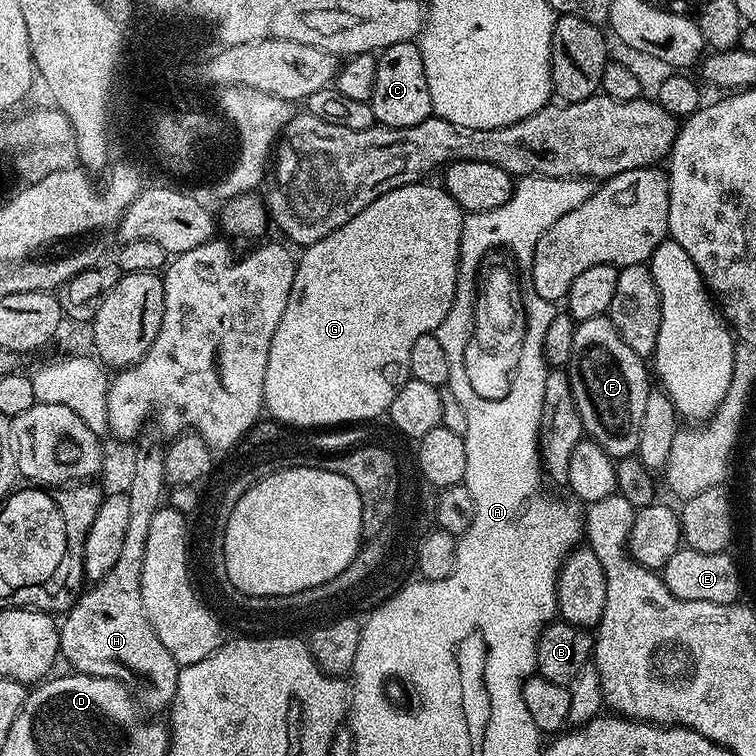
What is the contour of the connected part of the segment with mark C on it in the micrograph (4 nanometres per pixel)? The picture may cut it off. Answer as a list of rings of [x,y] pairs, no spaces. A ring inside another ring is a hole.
[[[407,40],[383,49],[376,56],[374,94],[370,101],[376,124],[386,128],[418,126],[433,115],[430,86],[426,86],[426,66],[422,66],[419,43]]]

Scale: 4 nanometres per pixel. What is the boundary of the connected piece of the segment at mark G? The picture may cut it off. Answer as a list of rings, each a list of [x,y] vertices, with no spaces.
[[[429,182],[398,186],[398,190],[390,190],[382,194],[382,198],[374,198],[366,210],[354,214],[346,226],[338,226],[326,238],[307,245],[304,253],[299,253],[294,274],[294,286],[290,286],[290,298],[286,298],[286,310],[282,310],[282,319],[278,321],[278,330],[274,330],[274,338],[270,338],[270,354],[266,358],[266,382],[264,383],[264,407],[267,415],[281,420],[284,424],[292,424],[296,430],[324,430],[343,421],[348,426],[355,420],[372,420],[375,416],[383,417],[394,402],[398,390],[410,378],[410,349],[414,341],[422,338],[422,334],[435,334],[443,328],[446,314],[450,314],[450,306],[454,302],[454,294],[458,286],[458,266],[460,265],[460,243],[462,242],[462,226],[466,215],[463,208],[450,198],[443,187],[436,188]]]

